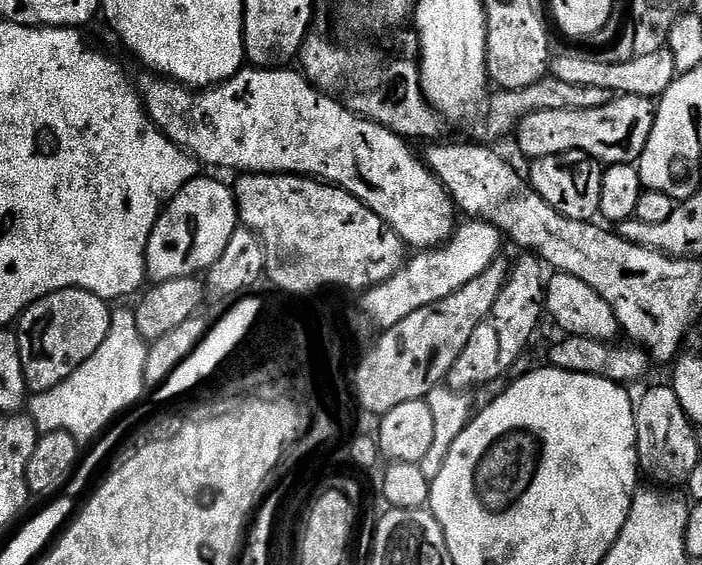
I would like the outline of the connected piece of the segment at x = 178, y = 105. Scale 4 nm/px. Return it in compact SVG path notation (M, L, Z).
M248 66L223 84L196 91L168 78L156 78L153 84L145 86L144 92L142 88L142 103L152 117L152 123L201 165L237 168L240 174L295 174L334 184L337 188L345 188L383 218L409 249L427 250L445 243L457 227L458 209L432 169L408 149L409 141L372 120L357 118L339 99L323 96L313 81L292 70L288 66Z

